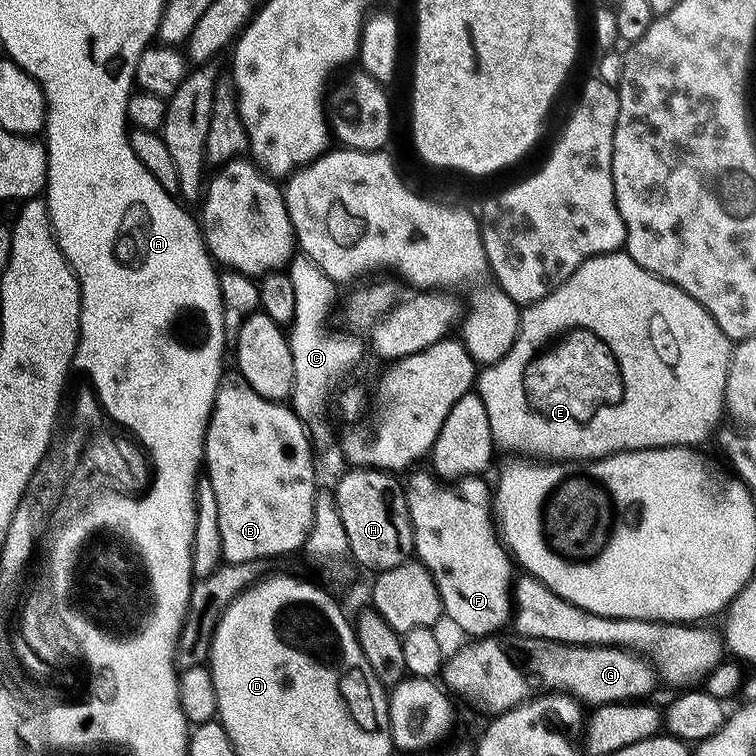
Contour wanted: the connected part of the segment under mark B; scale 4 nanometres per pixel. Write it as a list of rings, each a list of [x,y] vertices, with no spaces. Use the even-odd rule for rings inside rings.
[[[235,370],[227,371],[221,377],[219,390],[216,392],[215,406],[212,410],[211,418],[208,422],[208,428],[205,432],[205,454],[203,463],[207,465],[206,479],[210,486],[214,488],[214,495],[218,506],[218,530],[221,532],[221,552],[223,559],[230,564],[241,564],[251,560],[267,561],[268,556],[288,556],[291,552],[299,553],[307,542],[307,536],[311,532],[312,519],[314,518],[314,506],[318,502],[318,485],[314,478],[316,462],[312,451],[312,441],[307,434],[307,429],[296,413],[292,411],[289,405],[279,401],[272,401],[262,398],[254,390],[239,372]]]

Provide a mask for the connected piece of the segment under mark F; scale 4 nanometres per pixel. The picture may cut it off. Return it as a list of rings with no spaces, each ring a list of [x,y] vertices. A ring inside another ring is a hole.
[[[413,471],[412,477],[406,480],[404,484],[404,497],[408,503],[408,513],[410,514],[410,522],[412,523],[412,547],[414,549],[414,556],[417,561],[424,564],[428,568],[429,574],[434,578],[436,589],[440,595],[440,601],[444,607],[443,614],[449,615],[462,626],[468,638],[483,638],[499,633],[500,627],[504,623],[511,621],[514,616],[514,575],[512,576],[512,568],[514,569],[514,561],[507,548],[504,547],[504,542],[500,538],[498,525],[494,519],[494,496],[490,491],[490,484],[484,481],[479,475],[462,476],[455,482],[445,482],[441,477],[428,472]]]

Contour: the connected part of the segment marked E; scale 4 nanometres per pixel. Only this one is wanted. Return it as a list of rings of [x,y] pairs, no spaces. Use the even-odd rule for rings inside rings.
[[[617,250],[614,252],[603,252],[601,256],[590,258],[586,262],[582,262],[582,266],[578,266],[578,270],[574,270],[574,274],[570,274],[570,278],[566,278],[564,284],[559,284],[554,291],[546,294],[546,298],[542,298],[538,302],[527,305],[520,314],[520,329],[514,338],[514,346],[510,346],[510,350],[496,364],[489,364],[477,375],[474,385],[475,391],[479,392],[482,402],[486,406],[486,414],[490,418],[490,430],[492,431],[492,443],[497,449],[505,448],[508,452],[521,452],[521,457],[535,458],[540,462],[583,462],[586,460],[600,460],[603,456],[613,456],[616,452],[637,452],[639,448],[671,448],[673,446],[700,446],[700,443],[717,429],[716,423],[720,420],[720,415],[725,415],[724,407],[724,391],[726,390],[726,378],[728,377],[728,367],[732,361],[733,341],[729,340],[726,334],[722,334],[722,330],[718,326],[718,322],[714,322],[712,315],[704,309],[698,302],[694,302],[694,298],[690,298],[690,294],[686,294],[678,286],[674,286],[670,282],[666,282],[662,278],[658,278],[653,272],[647,272],[642,266],[638,266],[638,262],[634,262],[634,258],[628,256],[627,251]]]

